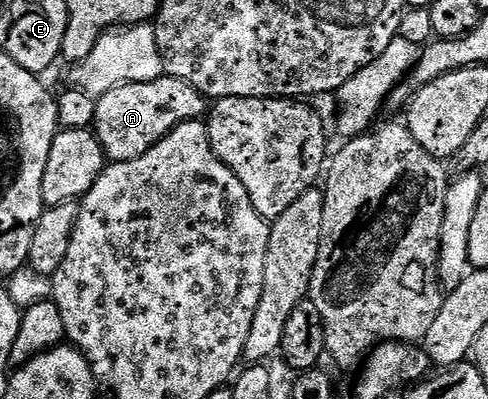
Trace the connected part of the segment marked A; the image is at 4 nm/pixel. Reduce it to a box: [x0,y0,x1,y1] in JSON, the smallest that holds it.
[91,74,207,163]

